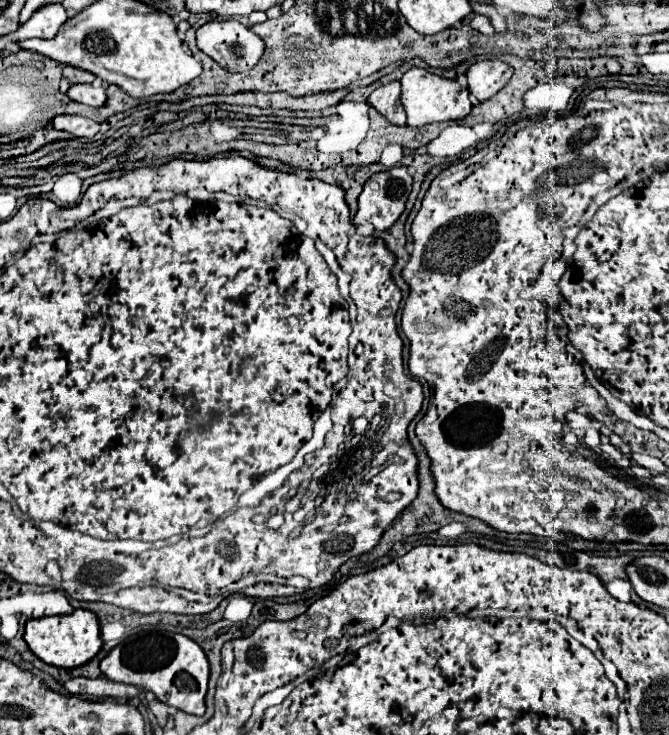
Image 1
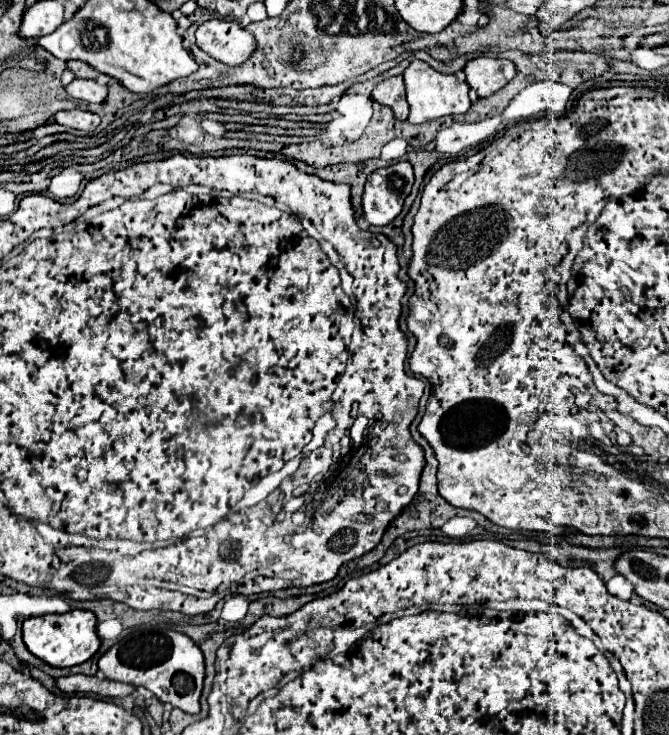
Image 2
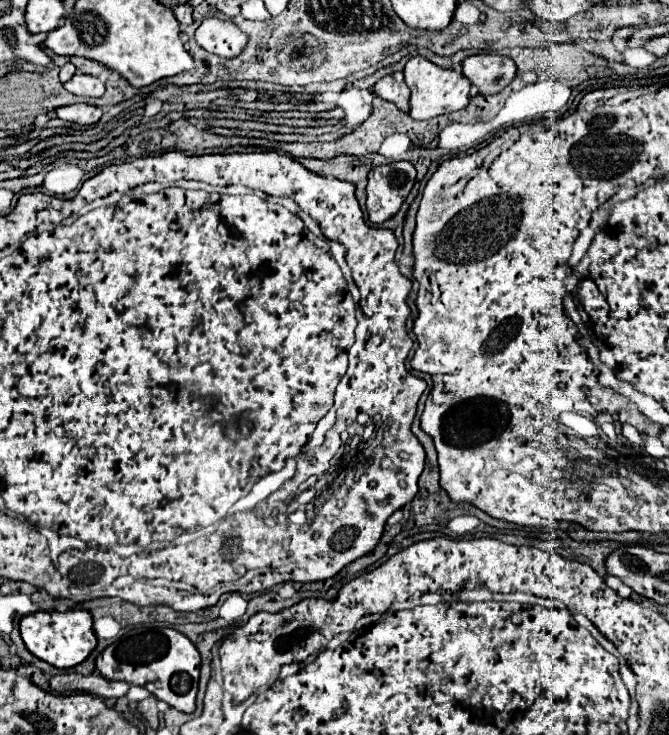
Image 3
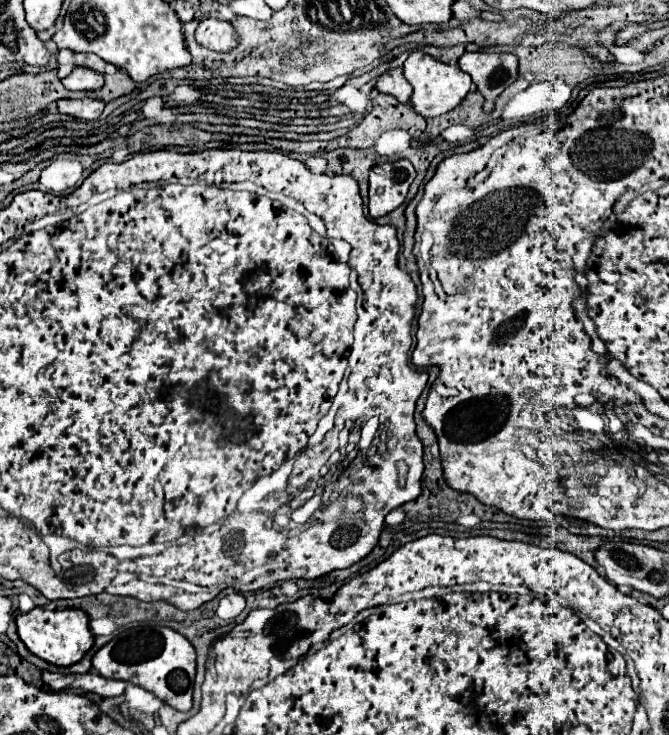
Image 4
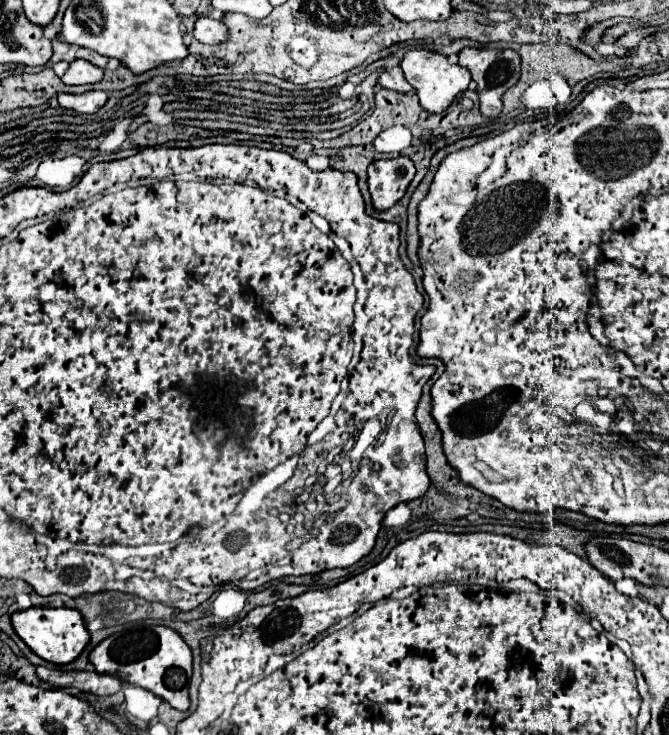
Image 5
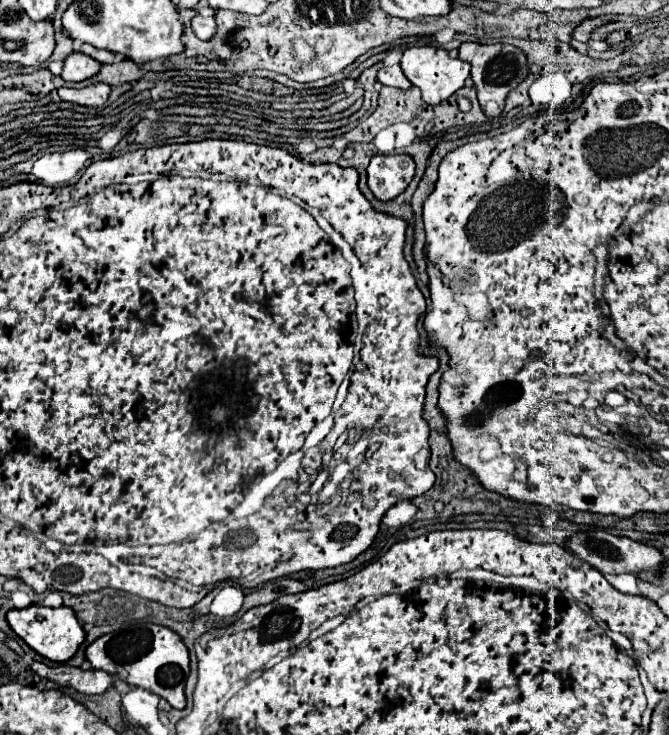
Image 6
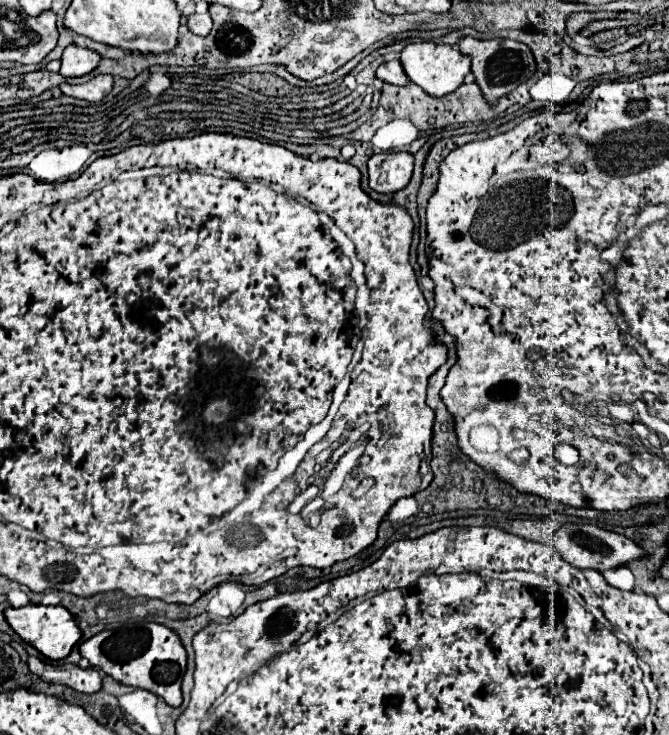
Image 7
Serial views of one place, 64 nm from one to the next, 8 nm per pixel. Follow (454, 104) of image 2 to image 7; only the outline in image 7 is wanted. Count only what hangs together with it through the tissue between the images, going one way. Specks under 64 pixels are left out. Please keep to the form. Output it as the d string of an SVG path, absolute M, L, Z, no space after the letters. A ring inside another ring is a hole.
M414 42L408 44L402 50L402 68L406 72L406 76L410 78L410 82L418 84L424 92L428 92L430 96L446 96L448 92L454 92L462 82L464 76L470 72L470 58L460 54L460 50L448 46L448 44L432 44L432 42Z

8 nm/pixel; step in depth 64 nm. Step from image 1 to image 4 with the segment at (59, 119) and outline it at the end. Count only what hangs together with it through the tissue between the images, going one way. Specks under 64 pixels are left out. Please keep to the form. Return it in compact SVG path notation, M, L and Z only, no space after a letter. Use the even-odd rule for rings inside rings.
M82 98L82 100L60 100L58 102L58 112L72 116L76 120L96 120L100 118L104 110L104 102L102 100L94 100L94 98Z

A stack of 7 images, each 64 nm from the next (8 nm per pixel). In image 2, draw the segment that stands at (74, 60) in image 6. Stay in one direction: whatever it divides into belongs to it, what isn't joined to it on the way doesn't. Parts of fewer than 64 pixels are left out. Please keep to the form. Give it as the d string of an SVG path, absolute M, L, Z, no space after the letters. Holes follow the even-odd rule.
M76 78L76 80L72 80L72 82L66 86L66 92L68 92L72 98L100 104L100 102L104 102L104 98L106 98L106 94L108 94L108 88L96 84L94 80Z

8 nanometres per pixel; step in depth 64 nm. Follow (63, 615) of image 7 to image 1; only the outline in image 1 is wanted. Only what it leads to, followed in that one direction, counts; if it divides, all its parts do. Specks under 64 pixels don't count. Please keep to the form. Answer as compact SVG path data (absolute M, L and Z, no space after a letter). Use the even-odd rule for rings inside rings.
M74 610L66 616L46 616L26 622L24 640L30 650L50 666L58 668L76 668L90 662L102 648L100 622L98 616L90 610Z

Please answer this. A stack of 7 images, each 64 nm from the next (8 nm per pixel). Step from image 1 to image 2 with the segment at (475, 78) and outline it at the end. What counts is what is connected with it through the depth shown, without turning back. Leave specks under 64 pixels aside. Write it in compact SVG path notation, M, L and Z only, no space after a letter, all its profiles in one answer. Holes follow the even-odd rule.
M480 56L470 60L464 72L466 72L466 82L470 84L472 90L476 90L478 98L486 98L504 88L514 78L516 68L510 60Z

